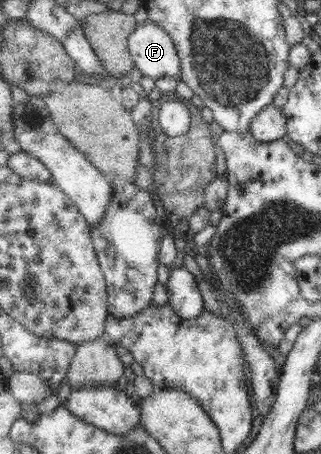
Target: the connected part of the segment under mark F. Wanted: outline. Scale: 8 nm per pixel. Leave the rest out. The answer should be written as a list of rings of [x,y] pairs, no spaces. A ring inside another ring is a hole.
[[[154,22],[138,23],[129,36],[133,61],[143,76],[152,80],[174,78],[182,81],[182,61],[174,40]]]

